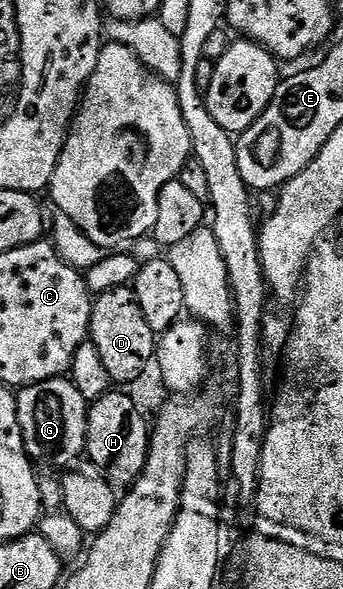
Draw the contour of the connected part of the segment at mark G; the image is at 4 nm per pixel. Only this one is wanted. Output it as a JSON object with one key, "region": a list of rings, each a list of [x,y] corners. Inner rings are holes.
{"region":[[[52,377],[49,381],[26,385],[19,390],[16,398],[18,423],[22,427],[24,450],[33,462],[45,461],[59,471],[68,471],[85,456],[89,404],[82,391],[64,377]]]}

